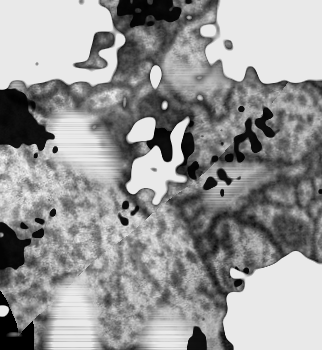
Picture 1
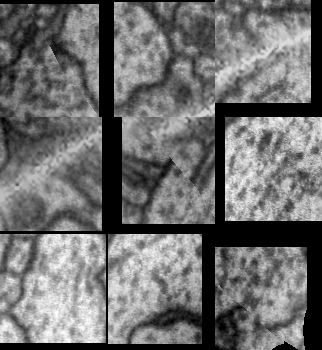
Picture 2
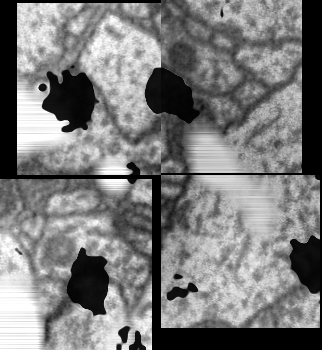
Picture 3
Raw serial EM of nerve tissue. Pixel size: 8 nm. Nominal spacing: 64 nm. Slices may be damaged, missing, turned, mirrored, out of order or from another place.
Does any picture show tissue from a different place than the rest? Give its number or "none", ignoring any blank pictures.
none

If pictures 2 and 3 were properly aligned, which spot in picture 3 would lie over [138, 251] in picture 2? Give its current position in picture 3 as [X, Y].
[178, 267]

